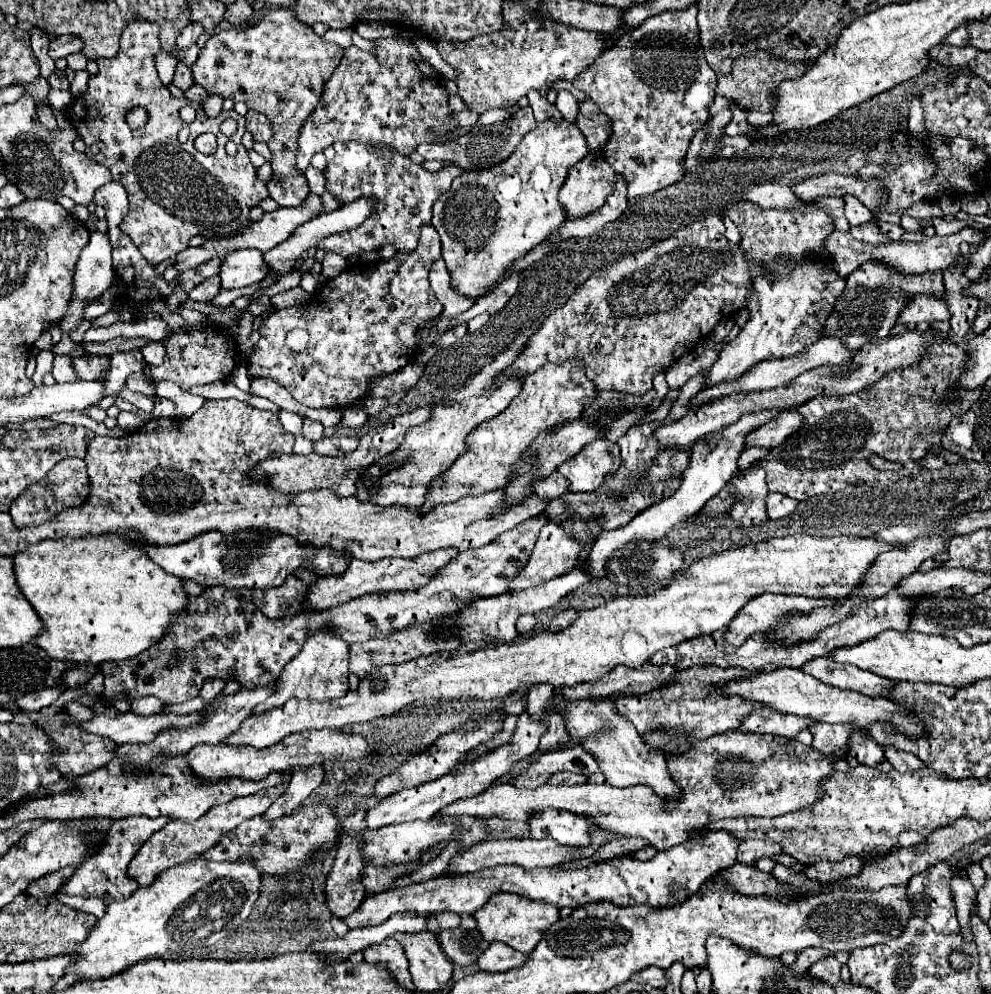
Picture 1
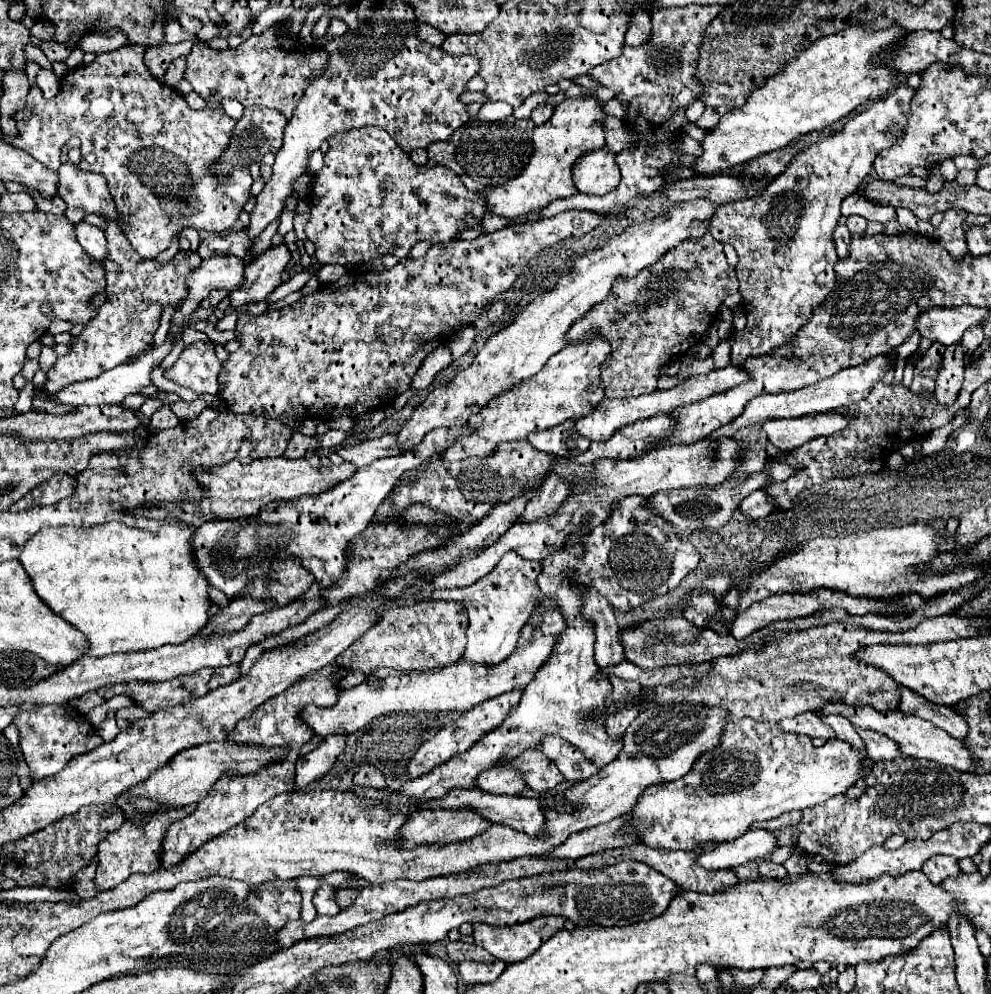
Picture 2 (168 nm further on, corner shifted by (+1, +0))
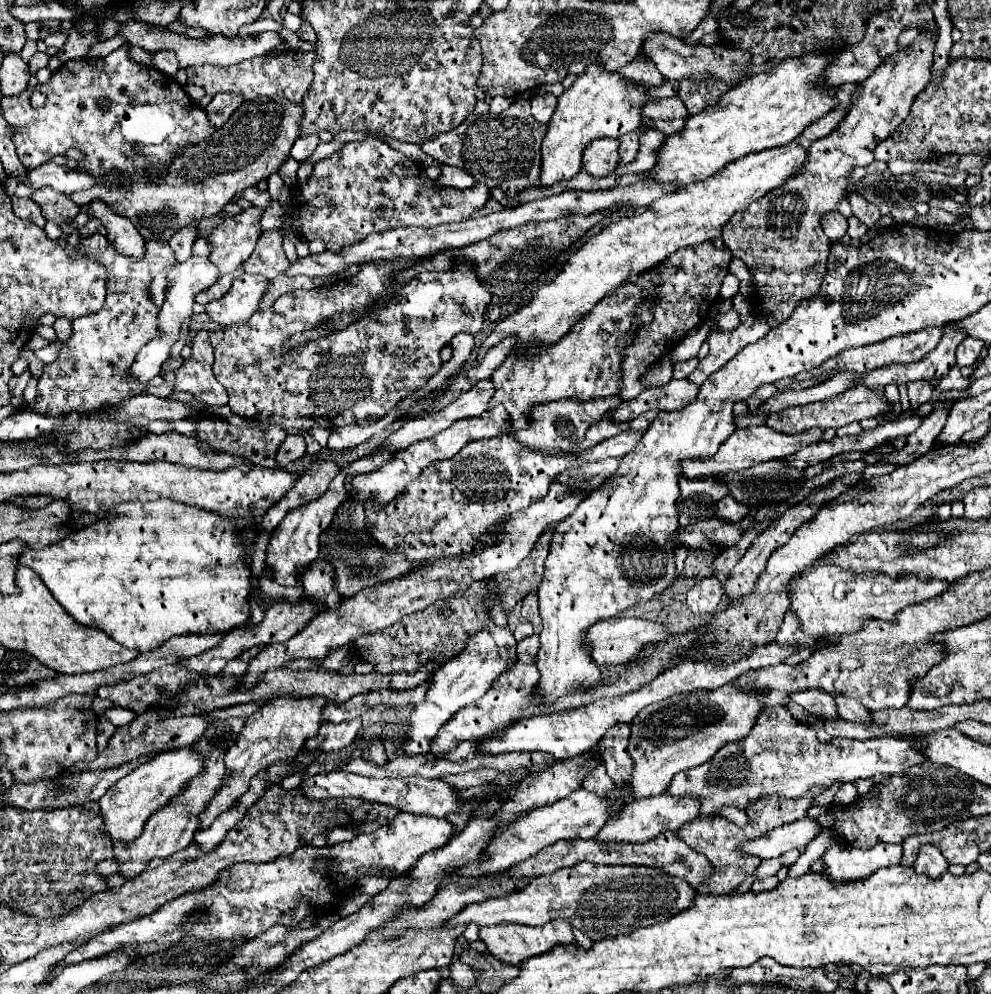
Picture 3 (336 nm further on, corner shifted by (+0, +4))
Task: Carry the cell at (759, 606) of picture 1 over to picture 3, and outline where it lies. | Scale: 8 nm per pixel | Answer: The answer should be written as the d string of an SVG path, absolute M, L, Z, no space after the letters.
M813 566L811 570L807 570L807 574L803 574L803 578L799 578L799 582L795 582L793 594L791 594L791 606L789 610L793 610L803 624L803 632L809 634L811 638L823 638L823 636L833 636L833 634L851 634L857 632L865 620L895 620L895 614L907 606L925 602L929 598L935 598L943 592L949 590L951 584L943 582L943 580L921 580L915 572L911 574L901 574L899 578L893 578L889 574L883 572L853 572L853 570L845 570L839 566Z

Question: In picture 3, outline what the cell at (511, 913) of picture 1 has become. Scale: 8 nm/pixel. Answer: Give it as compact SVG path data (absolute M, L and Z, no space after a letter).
M551 920L543 926L523 926L523 924L495 924L495 926L483 926L479 932L481 940L487 944L489 954L493 954L497 960L521 966L523 960L545 954L553 950L555 946L569 946L575 944L573 928L565 920Z

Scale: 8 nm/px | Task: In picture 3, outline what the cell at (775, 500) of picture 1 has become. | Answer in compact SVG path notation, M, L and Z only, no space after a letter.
M725 496L717 502L717 510L715 510L715 518L725 520L725 522L739 522L743 516L749 514L749 506L741 504L737 500L733 500L731 496Z

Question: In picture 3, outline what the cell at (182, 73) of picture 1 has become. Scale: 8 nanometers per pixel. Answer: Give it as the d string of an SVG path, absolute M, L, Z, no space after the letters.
M159 50L159 52L155 52L151 66L157 68L157 70L161 70L167 76L175 76L175 72L179 70L177 58L175 58L175 54L171 54L171 50Z

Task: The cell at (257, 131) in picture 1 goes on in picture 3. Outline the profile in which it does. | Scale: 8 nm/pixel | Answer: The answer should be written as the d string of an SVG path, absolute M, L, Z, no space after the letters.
M261 96L245 100L225 122L203 142L189 146L183 156L175 158L167 168L167 178L159 182L133 182L127 188L107 190L103 184L91 190L71 194L79 206L93 200L107 204L113 212L129 218L145 240L169 240L173 232L191 220L219 214L221 208L249 186L267 180L289 158L293 142L299 138L303 106L283 96Z

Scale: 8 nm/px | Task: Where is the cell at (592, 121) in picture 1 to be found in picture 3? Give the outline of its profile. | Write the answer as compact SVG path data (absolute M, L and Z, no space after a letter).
M643 126L643 128L639 128L639 130L631 132L631 134L625 134L623 138L619 138L619 142L621 142L621 146L619 146L619 156L621 156L619 164L629 164L629 162L635 160L637 150L639 150L639 134L645 132L645 130L647 130L647 126Z

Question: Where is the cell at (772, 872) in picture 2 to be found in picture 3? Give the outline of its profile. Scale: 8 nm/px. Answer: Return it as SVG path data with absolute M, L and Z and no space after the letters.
M769 876L769 878L763 878L763 880L755 880L751 890L753 892L765 892L765 890L773 890L777 884L779 884L777 876Z

